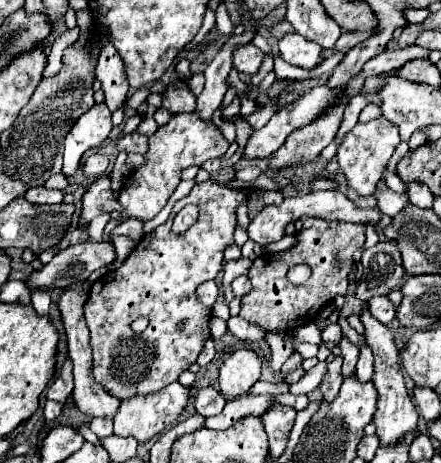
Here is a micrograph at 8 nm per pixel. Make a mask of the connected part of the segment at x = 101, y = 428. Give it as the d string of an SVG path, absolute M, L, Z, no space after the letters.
M93 418L89 428L99 436L99 438L107 438L113 434L113 420L111 418Z

